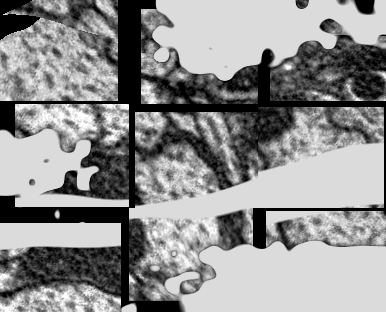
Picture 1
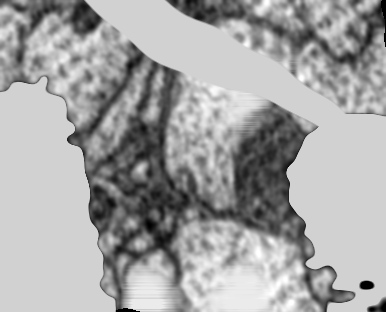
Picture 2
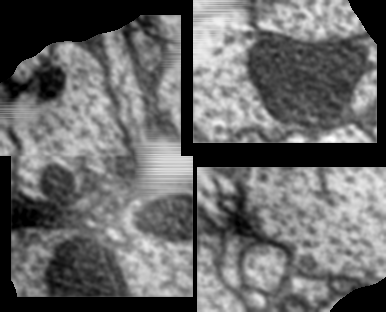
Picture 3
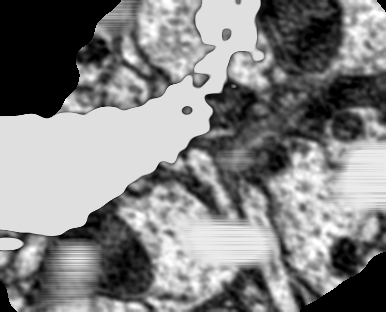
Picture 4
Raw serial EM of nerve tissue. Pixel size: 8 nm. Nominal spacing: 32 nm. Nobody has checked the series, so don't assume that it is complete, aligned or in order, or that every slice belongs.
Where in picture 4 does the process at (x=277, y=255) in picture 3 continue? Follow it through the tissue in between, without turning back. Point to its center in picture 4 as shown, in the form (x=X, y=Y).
(x=127, y=93)

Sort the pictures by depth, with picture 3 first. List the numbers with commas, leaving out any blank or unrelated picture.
3, 1, 4, 2

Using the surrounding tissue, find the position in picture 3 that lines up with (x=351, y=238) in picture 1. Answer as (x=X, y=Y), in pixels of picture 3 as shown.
(x=50, y=111)

